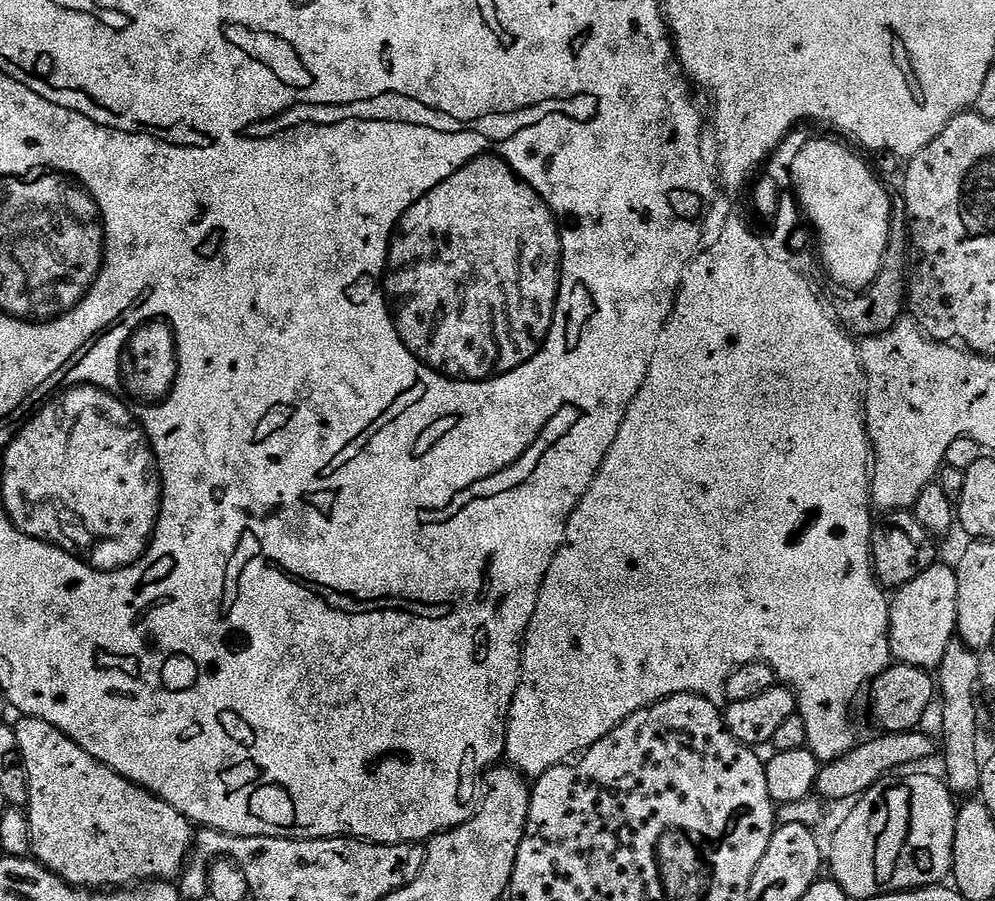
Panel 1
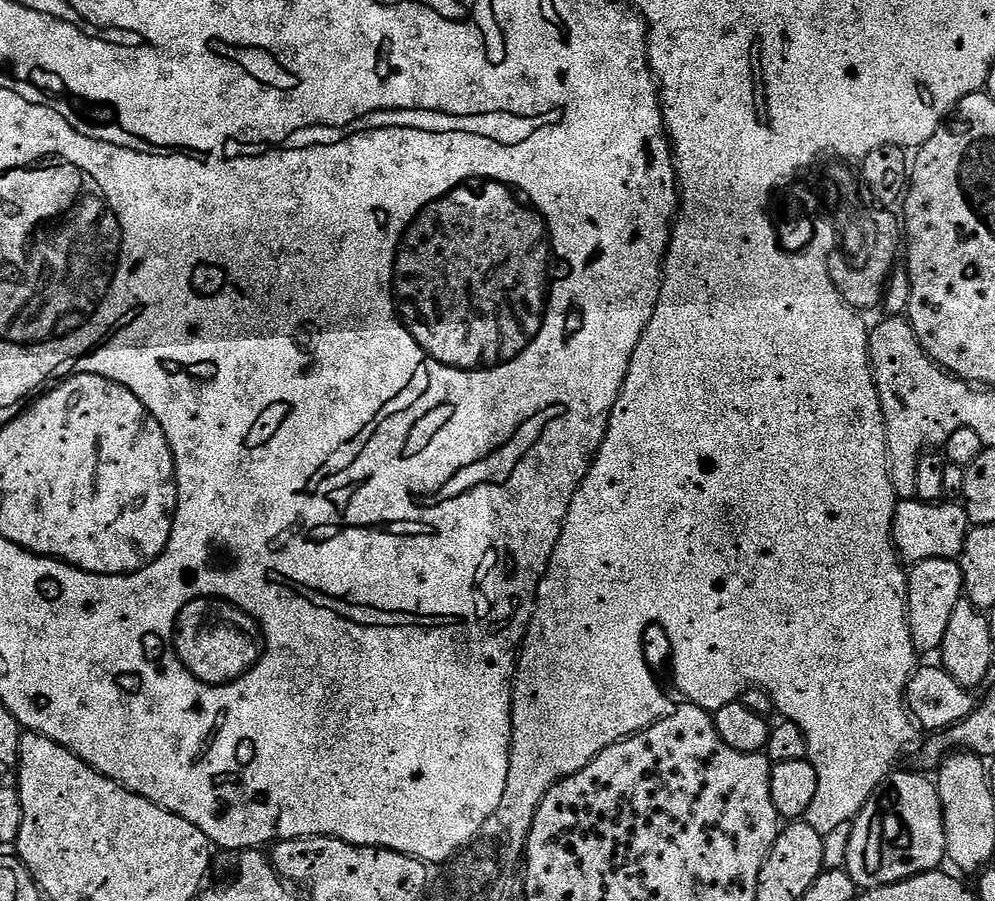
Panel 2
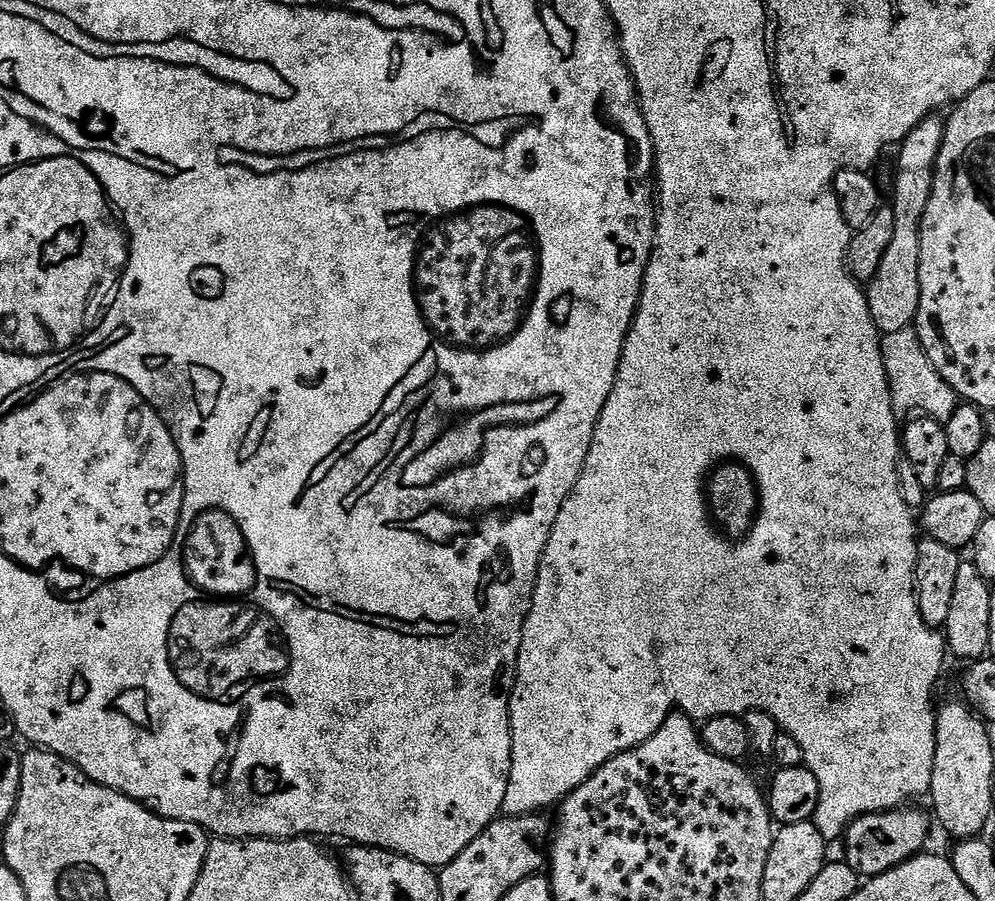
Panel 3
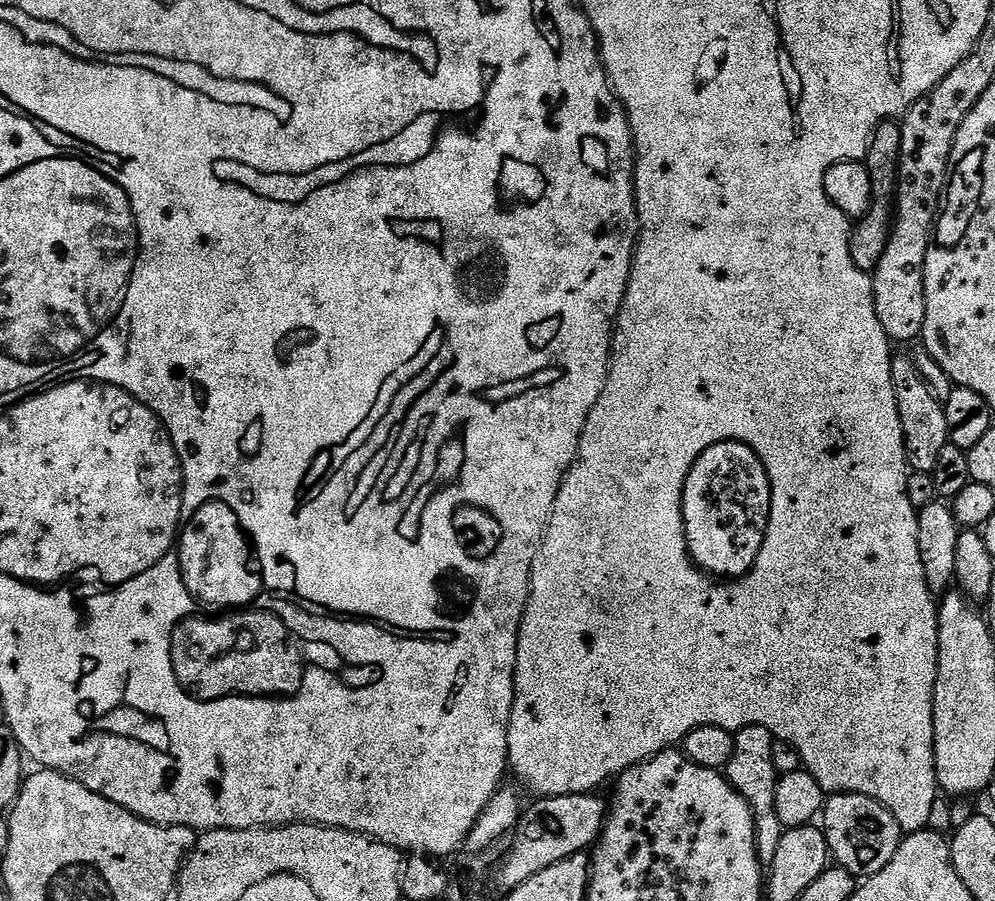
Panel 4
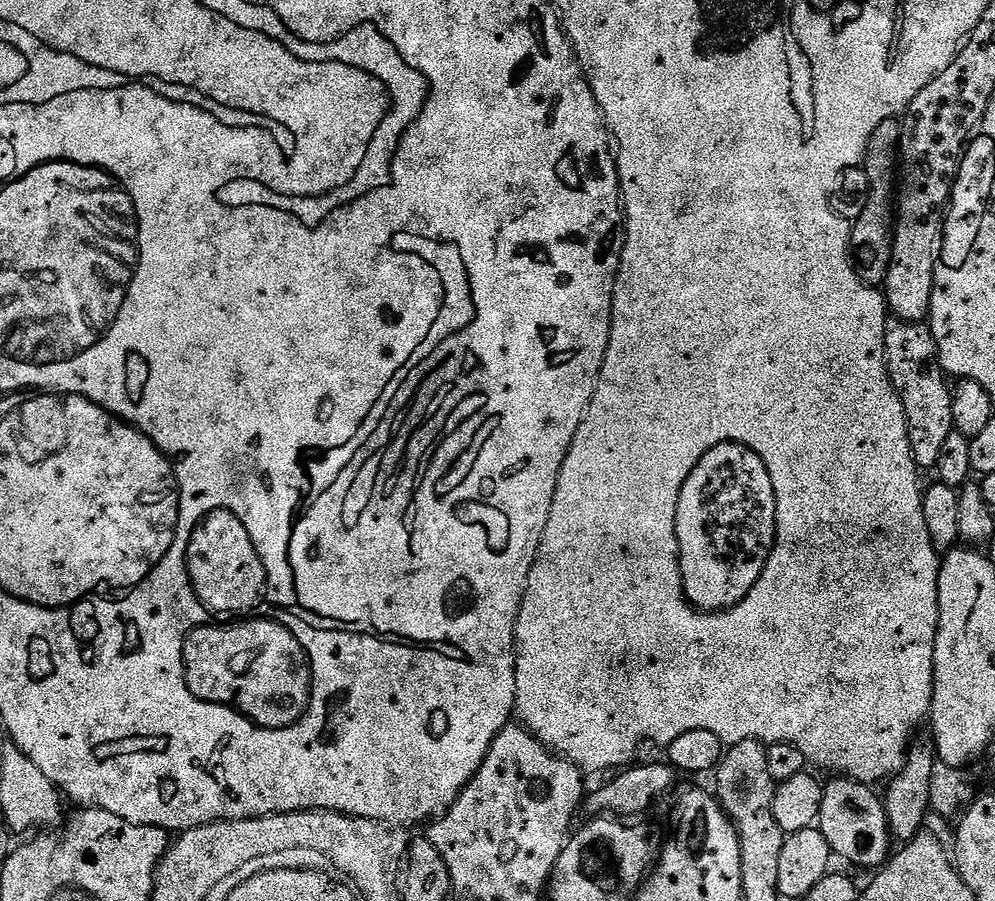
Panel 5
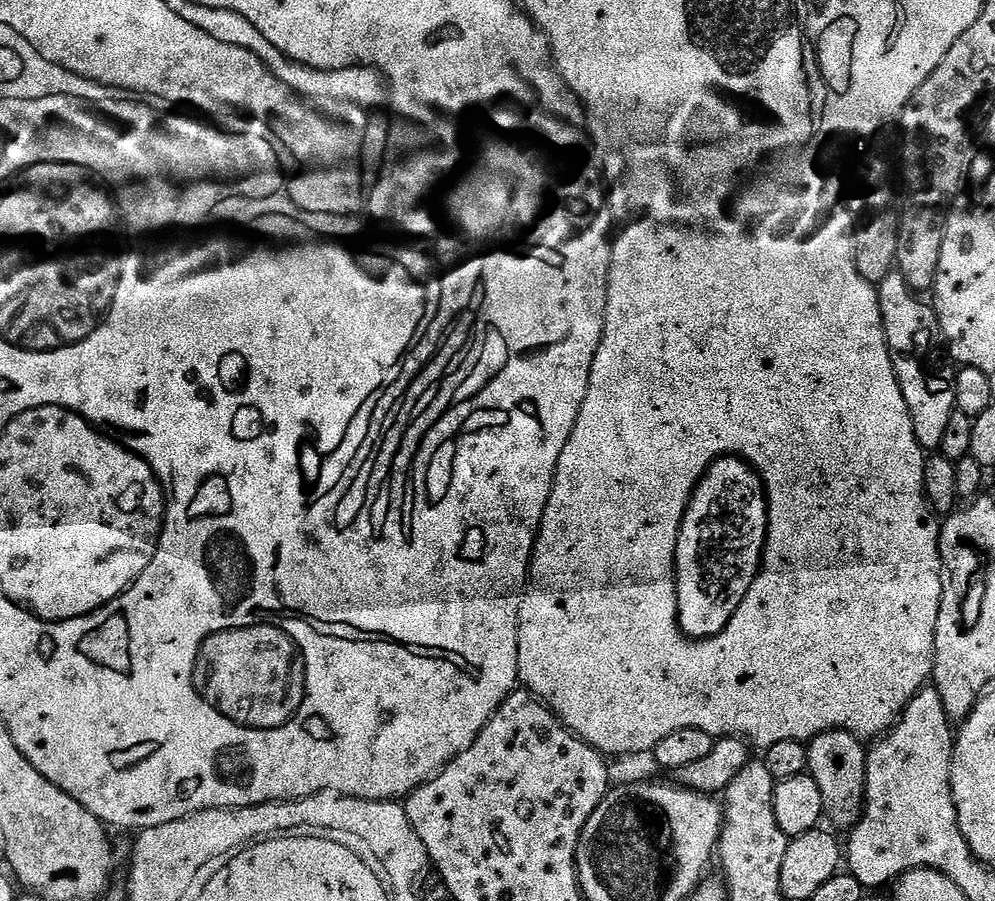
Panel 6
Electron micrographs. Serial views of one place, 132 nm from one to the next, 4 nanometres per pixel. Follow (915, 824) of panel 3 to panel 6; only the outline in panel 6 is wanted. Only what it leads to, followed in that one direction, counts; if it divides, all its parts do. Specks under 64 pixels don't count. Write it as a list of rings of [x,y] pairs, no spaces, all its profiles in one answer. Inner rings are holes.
[[[843,730],[823,732],[807,741],[808,770],[807,775],[818,782],[818,790],[822,793],[824,816],[833,824],[831,827],[850,830],[864,812],[864,787],[866,786],[866,766],[868,753],[865,745],[857,736]]]

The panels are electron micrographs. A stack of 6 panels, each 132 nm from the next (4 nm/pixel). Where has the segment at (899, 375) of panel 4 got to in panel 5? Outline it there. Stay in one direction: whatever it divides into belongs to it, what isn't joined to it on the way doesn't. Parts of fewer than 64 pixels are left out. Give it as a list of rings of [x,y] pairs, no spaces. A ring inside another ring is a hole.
[[[889,319],[884,339],[884,357],[896,393],[906,410],[910,450],[917,469],[935,469],[942,445],[954,430],[952,427],[952,388],[938,358],[934,334],[927,323]]]

